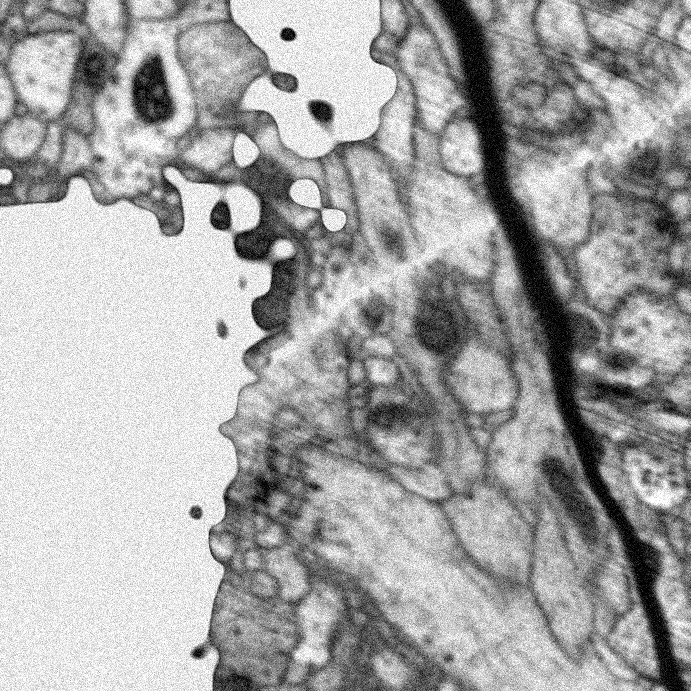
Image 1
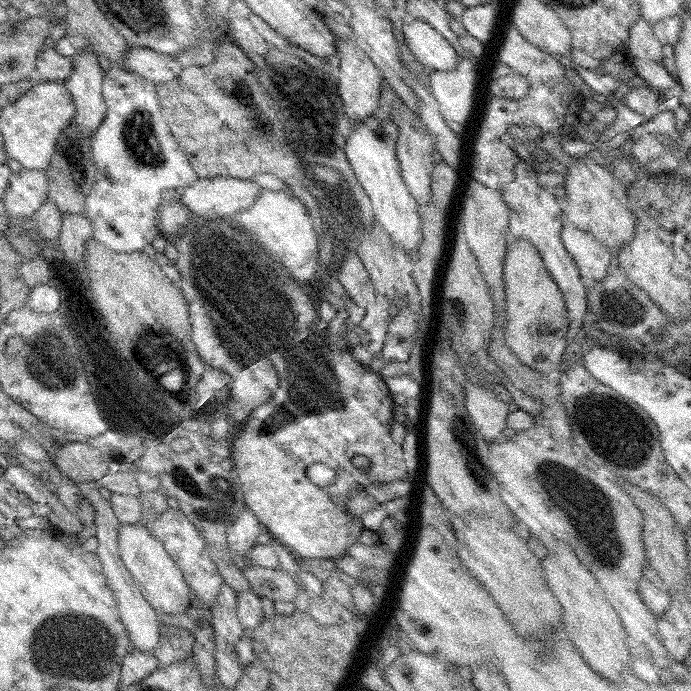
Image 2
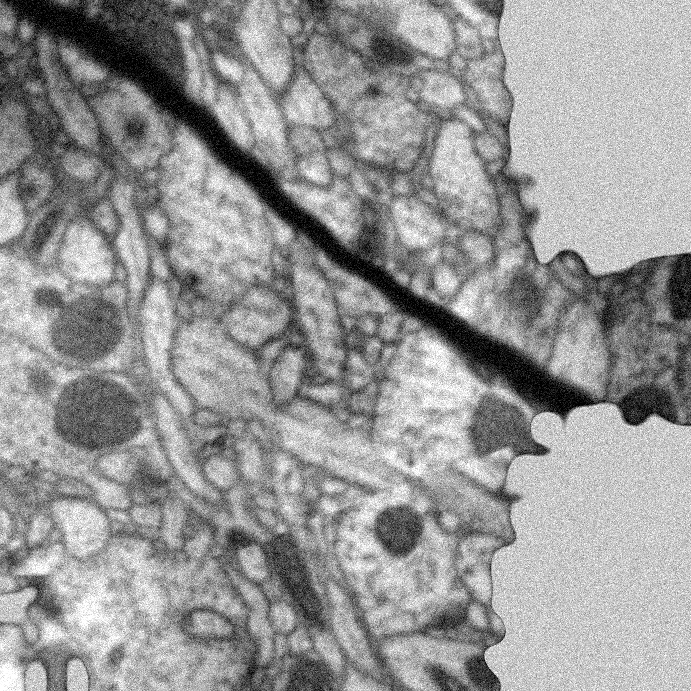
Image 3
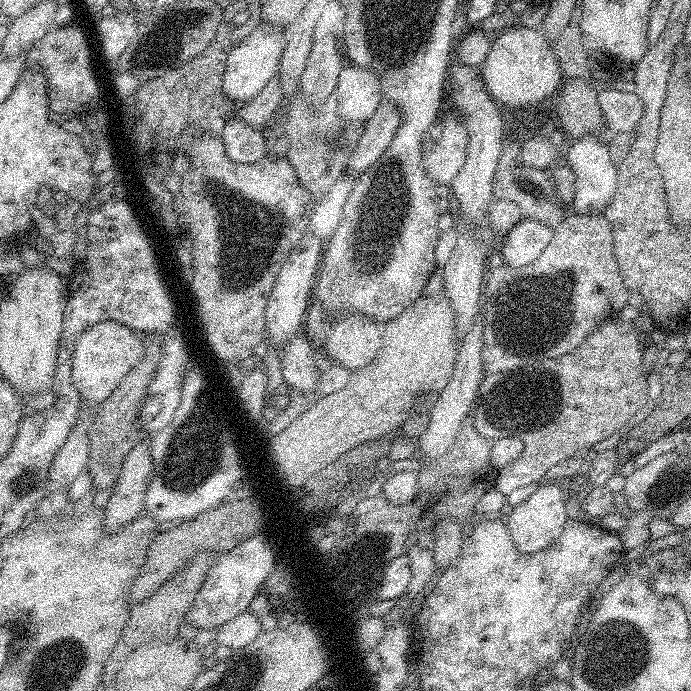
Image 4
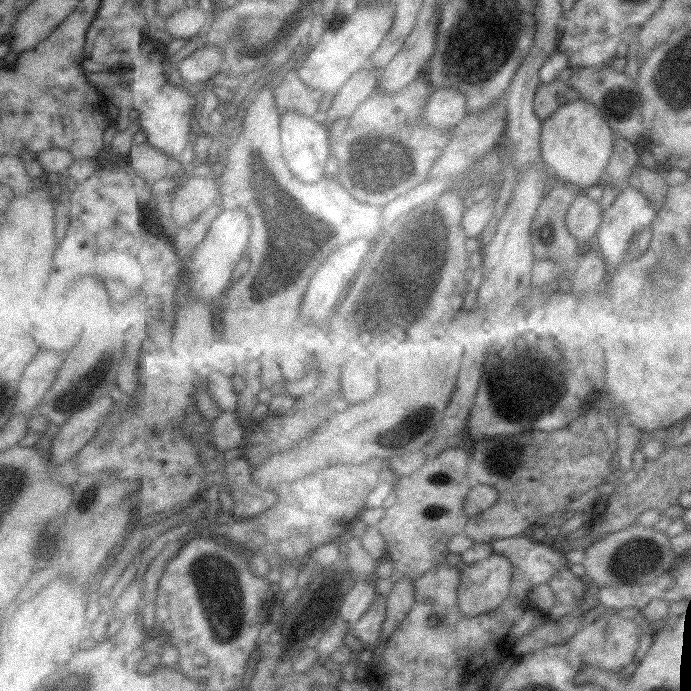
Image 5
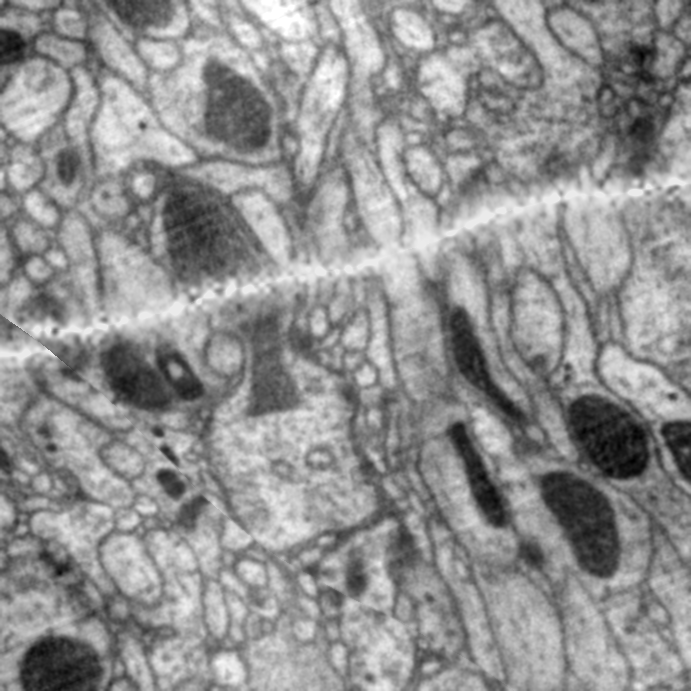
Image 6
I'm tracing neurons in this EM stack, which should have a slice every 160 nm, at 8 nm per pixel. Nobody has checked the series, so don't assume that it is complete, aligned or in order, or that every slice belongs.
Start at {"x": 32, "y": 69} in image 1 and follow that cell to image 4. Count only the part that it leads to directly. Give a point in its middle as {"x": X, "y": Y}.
{"x": 520, "y": 70}

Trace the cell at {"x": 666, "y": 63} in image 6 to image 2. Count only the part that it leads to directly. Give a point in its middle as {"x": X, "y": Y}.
{"x": 643, "y": 44}

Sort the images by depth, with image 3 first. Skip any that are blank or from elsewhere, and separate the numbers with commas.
3, 4, 5, 6, 2, 1

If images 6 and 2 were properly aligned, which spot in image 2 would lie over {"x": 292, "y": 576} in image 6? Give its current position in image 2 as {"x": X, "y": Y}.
{"x": 308, "y": 564}

